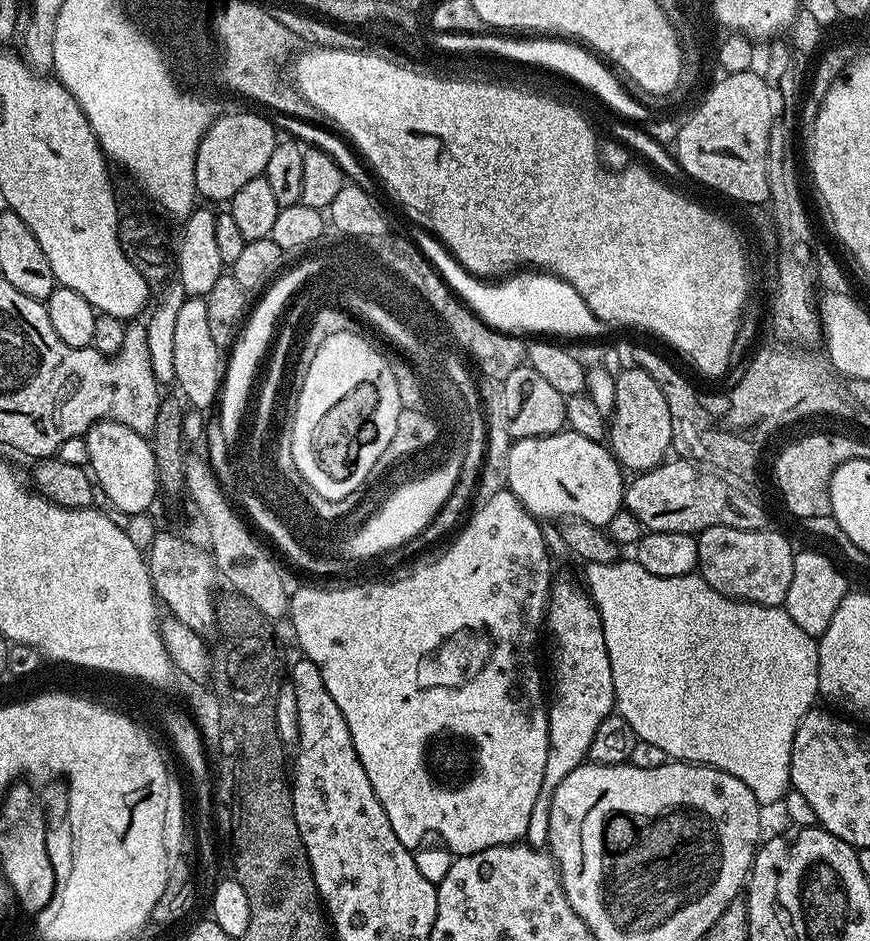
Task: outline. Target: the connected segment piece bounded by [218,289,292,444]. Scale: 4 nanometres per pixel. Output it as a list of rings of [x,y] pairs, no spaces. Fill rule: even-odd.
[[[268,289],[261,295],[260,299],[262,300],[257,306],[255,303],[251,314],[247,317],[240,337],[232,345],[225,363],[224,379],[218,397],[218,409],[220,408],[220,432],[223,436],[221,439],[228,444],[235,438],[240,428],[260,361],[265,361],[270,345],[277,335],[280,321],[292,302],[290,297],[272,294]]]

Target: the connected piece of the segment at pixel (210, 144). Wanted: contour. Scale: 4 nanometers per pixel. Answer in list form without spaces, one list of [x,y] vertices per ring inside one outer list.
[[[228,112],[225,116],[217,115],[211,126],[206,130],[202,142],[198,146],[198,154],[194,162],[194,178],[196,179],[196,191],[201,197],[208,200],[224,200],[230,202],[250,178],[258,178],[264,175],[266,162],[270,162],[270,153],[278,139],[278,128],[272,120],[259,116],[256,112]]]

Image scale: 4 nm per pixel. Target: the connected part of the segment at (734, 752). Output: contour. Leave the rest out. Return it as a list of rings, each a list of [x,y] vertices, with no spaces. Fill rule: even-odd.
[[[621,558],[614,564],[589,564],[583,570],[583,583],[602,618],[602,630],[606,634],[606,654],[610,654],[610,674],[614,674],[615,711],[622,718],[626,718],[626,722],[630,722],[637,740],[651,742],[666,750],[666,754],[673,761],[705,764],[708,768],[734,774],[738,782],[746,782],[746,786],[750,786],[750,794],[754,794],[760,805],[779,805],[791,785],[791,747],[794,746],[795,731],[798,730],[801,718],[814,707],[820,696],[817,641],[810,634],[806,634],[806,630],[802,630],[802,626],[798,626],[794,618],[790,618],[783,606],[775,608],[751,604],[745,600],[732,600],[718,594],[718,590],[714,590],[714,586],[710,586],[698,574],[658,578],[658,574],[642,570],[635,558]]]

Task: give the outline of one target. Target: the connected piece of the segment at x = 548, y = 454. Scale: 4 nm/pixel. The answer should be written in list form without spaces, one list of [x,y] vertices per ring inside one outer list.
[[[561,430],[549,436],[535,436],[515,441],[509,451],[506,473],[508,472],[507,491],[512,492],[522,502],[531,516],[541,521],[561,519],[560,508],[573,520],[585,520],[596,528],[604,528],[624,508],[624,489],[626,476],[615,456],[601,441],[582,438],[570,430]]]

